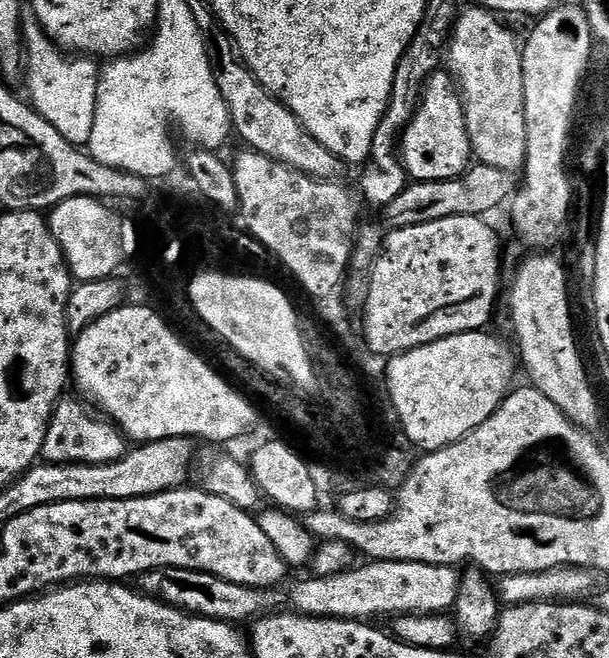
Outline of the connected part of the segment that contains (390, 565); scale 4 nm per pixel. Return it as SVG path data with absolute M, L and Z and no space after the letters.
M400 560L371 561L362 568L328 576L312 576L290 594L295 613L315 619L360 622L382 614L439 615L455 607L459 581L451 565L402 563Z

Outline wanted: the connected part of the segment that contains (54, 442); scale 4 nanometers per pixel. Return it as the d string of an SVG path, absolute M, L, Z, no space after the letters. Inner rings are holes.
M61 399L52 411L44 439L43 459L49 464L109 464L122 459L126 451L124 433L107 419L95 420L93 409L83 399L68 399Z

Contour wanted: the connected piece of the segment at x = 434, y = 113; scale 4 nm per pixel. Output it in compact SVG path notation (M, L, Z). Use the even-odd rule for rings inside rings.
M447 71L435 72L425 84L416 116L400 137L398 153L407 175L416 182L458 180L473 163L474 153L464 118L464 101Z

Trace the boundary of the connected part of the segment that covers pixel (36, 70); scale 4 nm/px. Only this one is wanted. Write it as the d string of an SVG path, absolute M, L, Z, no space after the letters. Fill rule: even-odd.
M30 12L23 15L21 28L24 83L26 82L29 96L27 99L33 111L54 126L68 144L79 148L87 147L94 126L94 110L97 106L99 65L86 56L67 56L49 39L36 21L36 17Z

